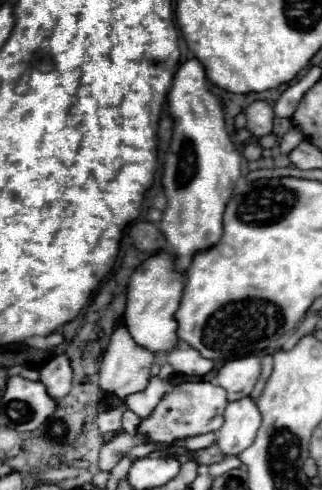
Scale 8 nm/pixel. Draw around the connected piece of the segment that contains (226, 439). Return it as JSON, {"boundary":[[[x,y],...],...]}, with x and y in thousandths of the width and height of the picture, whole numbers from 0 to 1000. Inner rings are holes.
{"boundary":[[[780,812],[717,820],[699,833],[699,865],[674,882],[674,906],[693,931],[736,931],[786,906],[798,873],[811,865],[811,845]]]}

